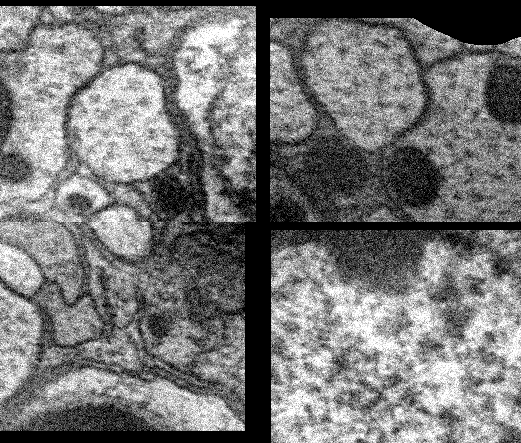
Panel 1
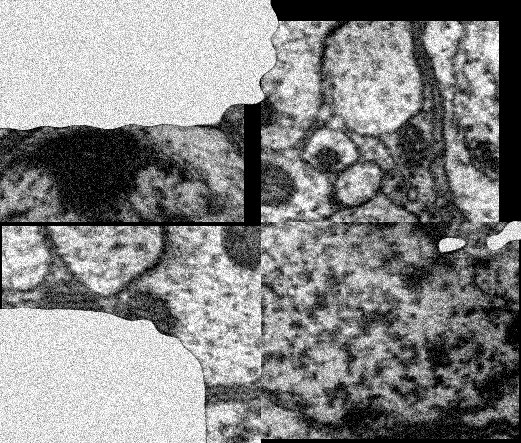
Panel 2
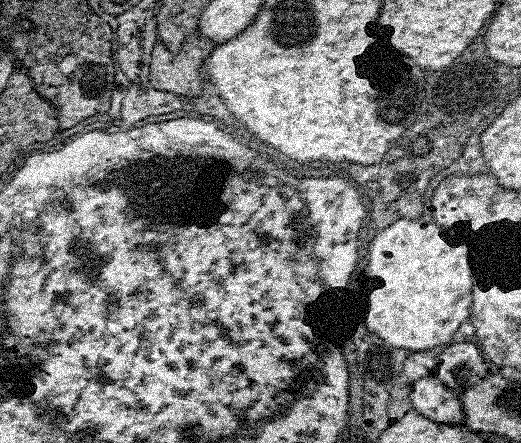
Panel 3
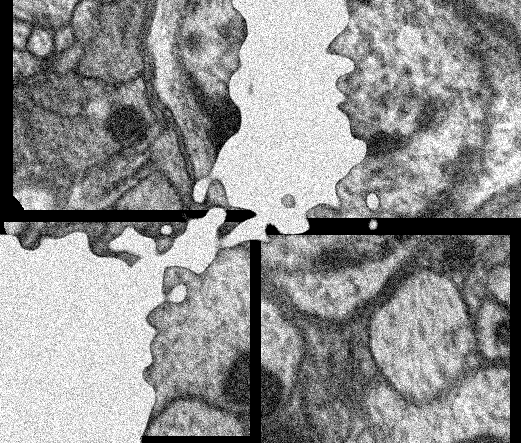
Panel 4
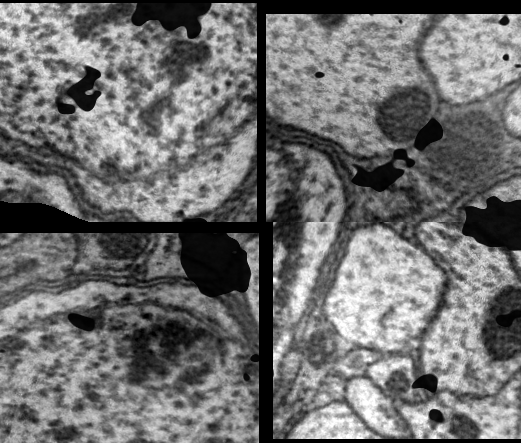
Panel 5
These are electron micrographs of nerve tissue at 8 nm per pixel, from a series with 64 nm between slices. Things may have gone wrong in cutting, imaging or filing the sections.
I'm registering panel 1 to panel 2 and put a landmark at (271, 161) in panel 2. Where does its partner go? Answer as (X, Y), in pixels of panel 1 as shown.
(26, 212)

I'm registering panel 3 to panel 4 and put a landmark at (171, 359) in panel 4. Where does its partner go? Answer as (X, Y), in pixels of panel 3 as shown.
(343, 42)

